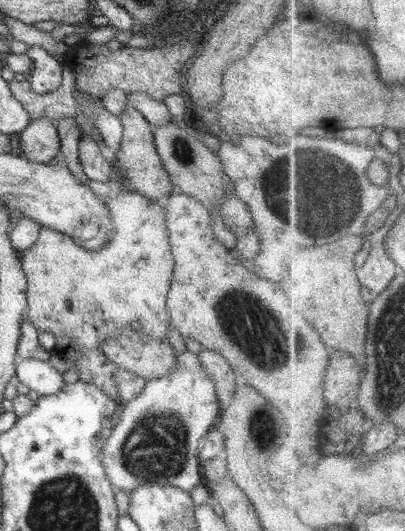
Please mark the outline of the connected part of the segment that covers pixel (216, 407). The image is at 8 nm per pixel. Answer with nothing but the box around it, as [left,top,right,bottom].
[101,350,223,494]

